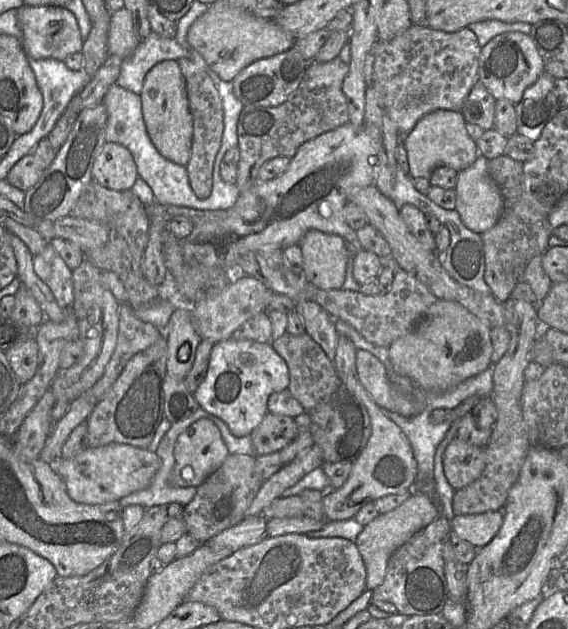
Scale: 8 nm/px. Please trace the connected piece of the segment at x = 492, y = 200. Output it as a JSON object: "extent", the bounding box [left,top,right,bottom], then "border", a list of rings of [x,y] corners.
{"extent":[454,154,504,234],"border":[[[480,154],[472,165],[458,172],[457,184],[454,188],[456,193],[455,210],[458,211],[464,225],[478,234],[491,229],[504,210],[504,197],[489,174],[488,162],[489,160]]]}

